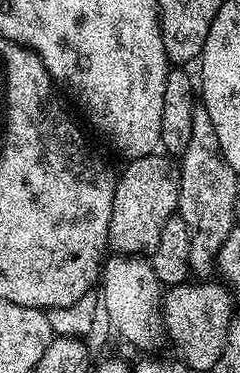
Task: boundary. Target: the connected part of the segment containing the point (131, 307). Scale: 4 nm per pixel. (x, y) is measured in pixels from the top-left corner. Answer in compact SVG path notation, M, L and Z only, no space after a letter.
M114 254L104 260L101 296L105 299L114 334L133 347L152 352L165 341L162 318L163 286L150 260L139 255Z

